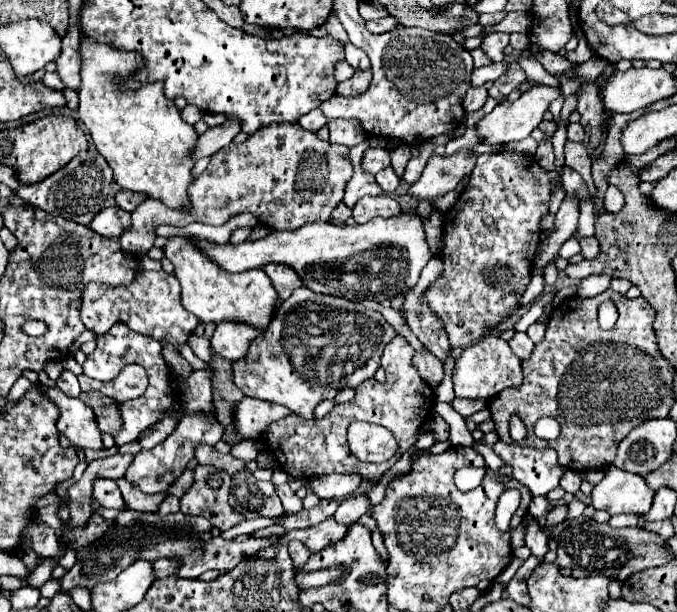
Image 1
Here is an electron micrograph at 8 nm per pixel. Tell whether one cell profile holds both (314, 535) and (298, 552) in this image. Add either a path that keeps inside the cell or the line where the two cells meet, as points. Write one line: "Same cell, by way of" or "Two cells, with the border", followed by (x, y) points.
Two cells, with the border (288, 544), (291, 540), (299, 540), (300, 543), (306, 544), (308, 551), (311, 551), (312, 553)

